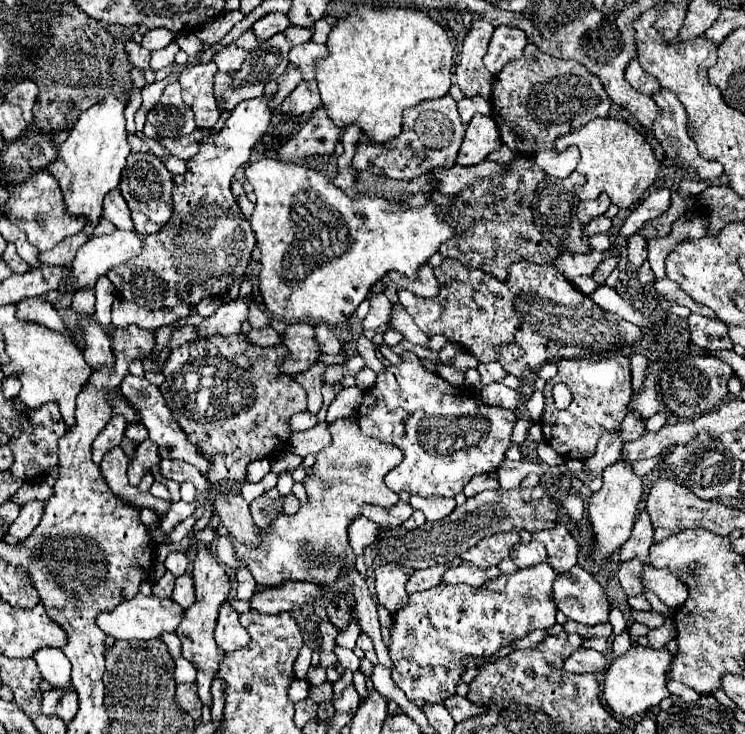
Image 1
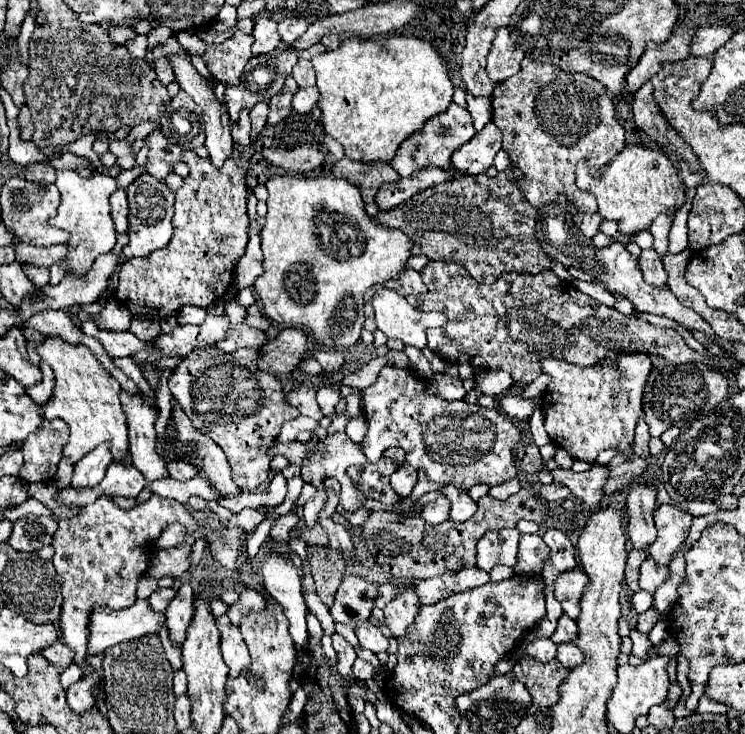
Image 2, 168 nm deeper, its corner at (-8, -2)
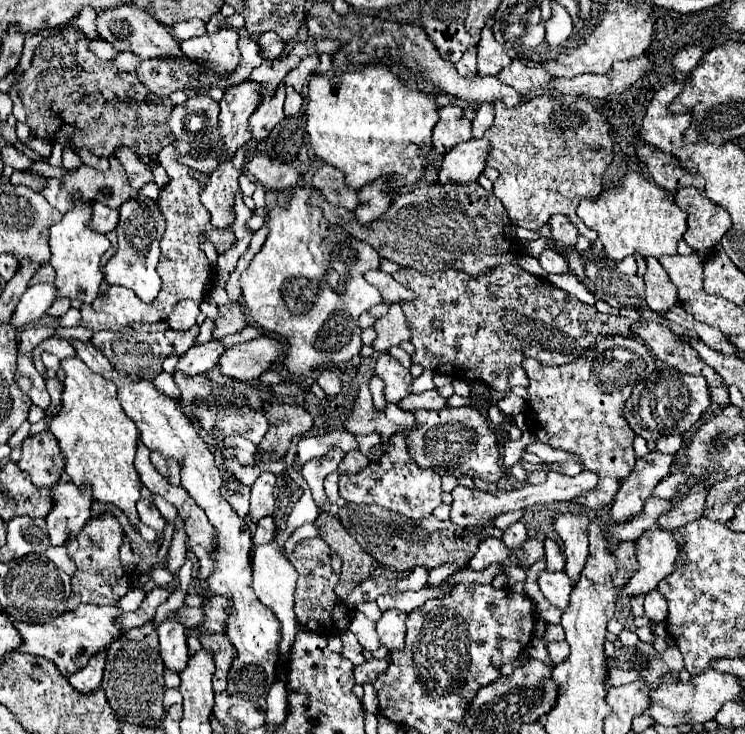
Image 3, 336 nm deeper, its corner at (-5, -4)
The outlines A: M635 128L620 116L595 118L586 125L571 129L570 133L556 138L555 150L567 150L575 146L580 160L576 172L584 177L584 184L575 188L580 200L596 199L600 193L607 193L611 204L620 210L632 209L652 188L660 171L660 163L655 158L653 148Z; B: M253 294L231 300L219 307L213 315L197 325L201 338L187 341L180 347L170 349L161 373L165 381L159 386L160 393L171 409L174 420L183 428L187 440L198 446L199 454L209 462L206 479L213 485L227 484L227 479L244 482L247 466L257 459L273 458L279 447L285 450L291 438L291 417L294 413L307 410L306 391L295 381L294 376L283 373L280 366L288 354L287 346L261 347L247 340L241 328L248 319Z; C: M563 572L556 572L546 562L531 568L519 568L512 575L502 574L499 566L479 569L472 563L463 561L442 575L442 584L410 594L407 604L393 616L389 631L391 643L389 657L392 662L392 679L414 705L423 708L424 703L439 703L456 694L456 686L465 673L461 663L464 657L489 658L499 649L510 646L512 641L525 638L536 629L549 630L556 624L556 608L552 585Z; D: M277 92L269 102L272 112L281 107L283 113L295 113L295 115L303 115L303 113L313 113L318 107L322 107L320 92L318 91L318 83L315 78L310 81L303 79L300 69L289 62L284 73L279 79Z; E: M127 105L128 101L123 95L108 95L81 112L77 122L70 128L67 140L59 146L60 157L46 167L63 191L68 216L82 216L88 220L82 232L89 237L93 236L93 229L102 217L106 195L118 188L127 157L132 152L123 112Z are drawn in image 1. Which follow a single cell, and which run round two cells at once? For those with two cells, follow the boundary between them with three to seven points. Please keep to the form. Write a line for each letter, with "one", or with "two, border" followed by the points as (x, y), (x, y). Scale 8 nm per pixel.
A: one
B: two, border (241, 333), (230, 335), (216, 334), (201, 338)
C: two, border (502, 574), (478, 587), (466, 583), (442, 584)
D: two, border (303, 79), (282, 101), (280, 106)
E: one

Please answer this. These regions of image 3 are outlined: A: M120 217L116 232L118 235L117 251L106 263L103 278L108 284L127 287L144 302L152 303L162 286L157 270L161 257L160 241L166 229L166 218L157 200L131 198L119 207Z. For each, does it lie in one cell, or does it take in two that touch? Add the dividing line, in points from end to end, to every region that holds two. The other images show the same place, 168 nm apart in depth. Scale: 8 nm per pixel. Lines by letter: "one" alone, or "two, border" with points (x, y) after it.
A: one

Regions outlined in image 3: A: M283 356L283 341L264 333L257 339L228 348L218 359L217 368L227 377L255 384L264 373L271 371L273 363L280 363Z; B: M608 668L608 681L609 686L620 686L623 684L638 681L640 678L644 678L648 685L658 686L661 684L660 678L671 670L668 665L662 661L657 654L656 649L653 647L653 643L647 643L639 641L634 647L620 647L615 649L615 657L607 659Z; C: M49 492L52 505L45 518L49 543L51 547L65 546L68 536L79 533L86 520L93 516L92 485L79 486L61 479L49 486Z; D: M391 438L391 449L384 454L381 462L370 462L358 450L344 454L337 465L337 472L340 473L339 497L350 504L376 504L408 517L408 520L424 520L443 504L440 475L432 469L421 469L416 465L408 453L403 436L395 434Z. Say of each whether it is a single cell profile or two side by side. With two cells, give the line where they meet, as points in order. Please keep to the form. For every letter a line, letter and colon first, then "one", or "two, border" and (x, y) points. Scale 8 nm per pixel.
A: one
B: one
C: one
D: two, border (370, 462), (357, 472), (340, 475)

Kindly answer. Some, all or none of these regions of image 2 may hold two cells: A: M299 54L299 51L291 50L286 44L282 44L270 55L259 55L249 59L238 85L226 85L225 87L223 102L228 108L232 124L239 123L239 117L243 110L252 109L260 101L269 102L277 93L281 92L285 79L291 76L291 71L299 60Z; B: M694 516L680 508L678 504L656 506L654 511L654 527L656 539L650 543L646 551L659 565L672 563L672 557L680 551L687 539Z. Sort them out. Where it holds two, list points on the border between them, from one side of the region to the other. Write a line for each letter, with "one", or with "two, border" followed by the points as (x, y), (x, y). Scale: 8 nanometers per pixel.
A: one
B: one

